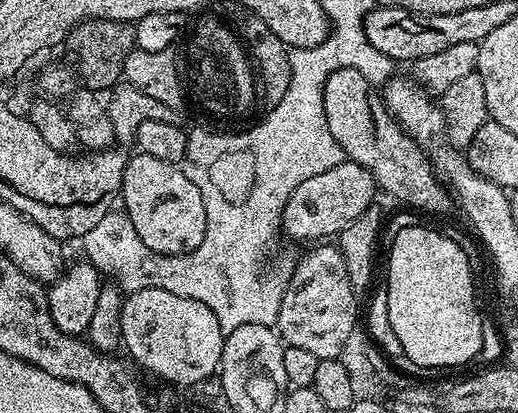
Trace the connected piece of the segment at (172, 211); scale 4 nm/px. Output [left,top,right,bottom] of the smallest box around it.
[120,152,206,254]

